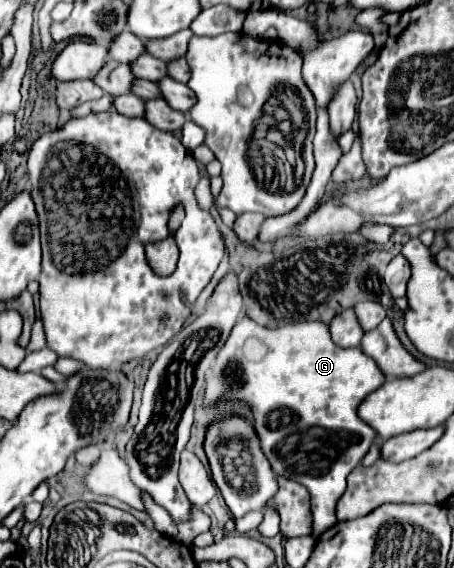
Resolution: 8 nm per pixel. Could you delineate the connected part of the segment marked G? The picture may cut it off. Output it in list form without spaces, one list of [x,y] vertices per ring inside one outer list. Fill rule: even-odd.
[[[242,317],[234,325],[206,377],[208,409],[228,401],[246,401],[254,407],[254,427],[274,473],[306,485],[312,495],[312,537],[318,539],[326,529],[338,523],[334,507],[338,497],[346,491],[346,477],[356,465],[360,465],[376,439],[376,431],[358,417],[358,407],[368,393],[384,385],[386,377],[376,361],[360,347],[338,347],[330,337],[328,323],[310,321],[302,323],[302,329],[280,329],[280,333],[272,333],[275,330],[260,327],[250,317]]]

